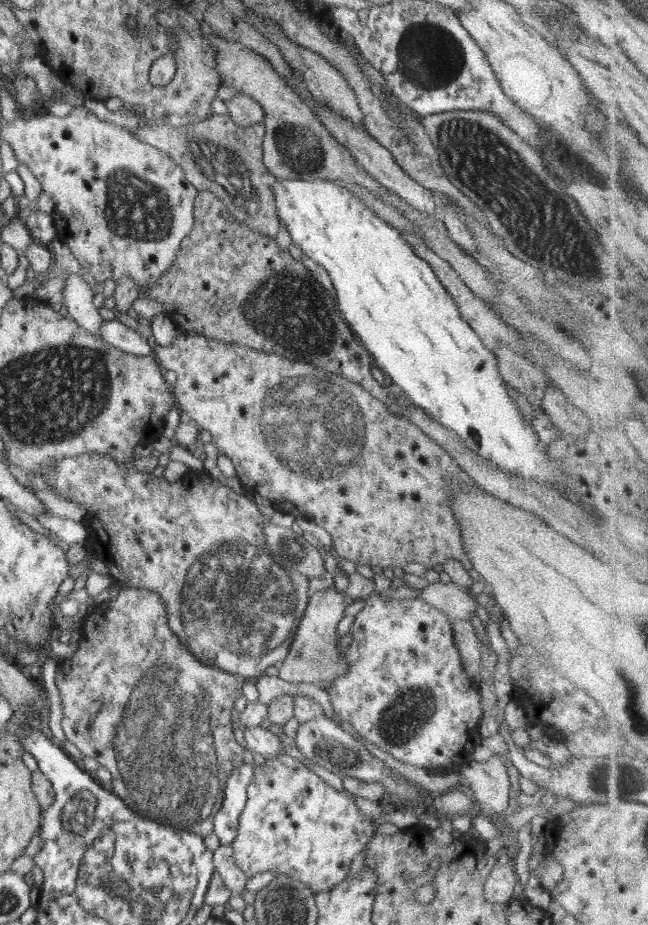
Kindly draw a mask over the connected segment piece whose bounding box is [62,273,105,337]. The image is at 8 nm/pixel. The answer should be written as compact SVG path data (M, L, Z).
M77 273L66 274L64 277L67 286L62 305L66 305L68 316L84 331L100 336L105 320L100 316L98 308L94 306L90 286Z

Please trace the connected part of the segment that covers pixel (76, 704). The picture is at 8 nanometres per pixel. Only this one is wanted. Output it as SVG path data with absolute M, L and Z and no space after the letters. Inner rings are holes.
M136 587L122 588L117 598L95 604L92 614L84 617L85 622L80 630L80 640L74 649L74 654L64 659L57 665L56 685L59 689L63 717L61 725L66 738L72 742L82 753L98 761L102 767L106 767L112 773L113 791L126 805L134 808L133 812L142 812L142 816L150 816L150 820L158 820L158 824L169 825L170 828L191 832L192 835L206 837L213 833L213 822L218 810L222 807L224 799L224 789L228 776L234 768L243 764L245 750L242 744L235 741L235 735L231 727L230 716L234 708L234 702L242 694L242 686L245 682L242 676L234 676L233 673L224 672L213 665L205 664L204 661L196 660L190 648L182 644L180 638L170 630L168 625L168 615L166 614L166 604L159 594L148 589L137 589ZM156 718L160 718L160 732L154 730ZM72 720L90 720L92 730L96 732L76 732L76 726ZM94 720L106 720L106 726L116 726L112 730L116 732L98 732L94 726Z

